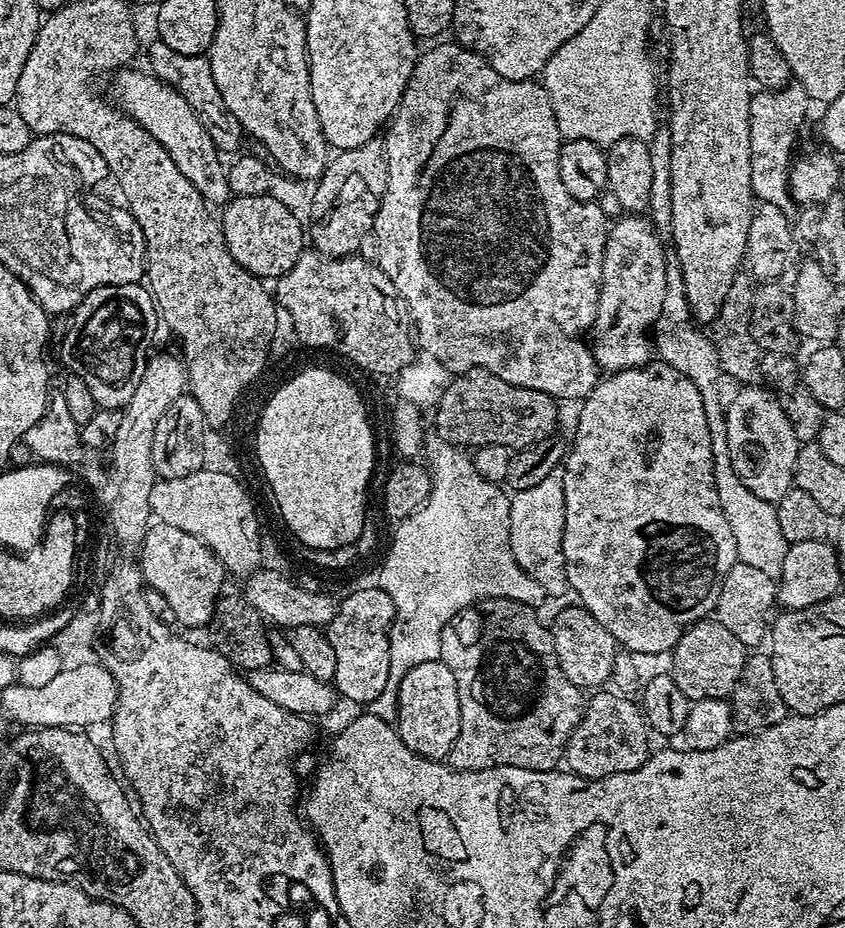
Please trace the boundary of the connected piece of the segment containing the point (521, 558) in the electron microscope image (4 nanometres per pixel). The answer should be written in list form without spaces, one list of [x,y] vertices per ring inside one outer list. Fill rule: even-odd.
[[[564,469],[550,470],[542,482],[530,486],[530,490],[515,493],[510,500],[510,550],[522,570],[542,586],[545,597],[560,596],[569,591],[566,578],[566,562],[562,554],[562,534],[564,533]]]

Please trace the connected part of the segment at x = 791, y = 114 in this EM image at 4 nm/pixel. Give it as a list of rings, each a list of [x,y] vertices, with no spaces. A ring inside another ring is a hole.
[[[798,82],[776,91],[760,90],[753,95],[750,102],[750,182],[753,197],[759,203],[773,204],[785,210],[793,207],[792,193],[788,190],[788,170],[797,151],[796,135],[808,116],[808,107],[808,95]]]

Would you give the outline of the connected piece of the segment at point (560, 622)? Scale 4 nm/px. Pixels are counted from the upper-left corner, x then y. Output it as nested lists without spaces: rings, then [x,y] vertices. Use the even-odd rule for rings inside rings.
[[[579,606],[564,608],[550,620],[550,631],[558,666],[562,668],[562,674],[574,682],[574,686],[582,690],[596,690],[611,681],[618,645],[610,630],[606,630],[606,626],[602,626],[594,614]]]

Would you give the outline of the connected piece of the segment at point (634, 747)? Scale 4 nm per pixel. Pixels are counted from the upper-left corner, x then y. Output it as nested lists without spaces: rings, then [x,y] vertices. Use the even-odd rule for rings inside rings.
[[[600,690],[587,697],[584,716],[570,734],[564,748],[563,763],[567,771],[587,780],[601,780],[610,774],[622,774],[638,770],[649,758],[648,736],[650,729],[644,720],[639,703],[636,704],[624,694]]]

